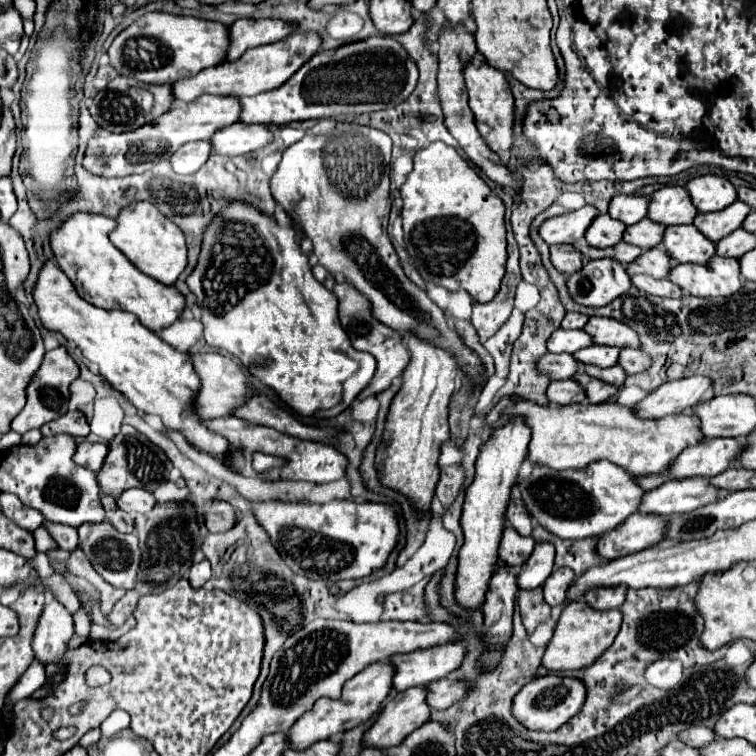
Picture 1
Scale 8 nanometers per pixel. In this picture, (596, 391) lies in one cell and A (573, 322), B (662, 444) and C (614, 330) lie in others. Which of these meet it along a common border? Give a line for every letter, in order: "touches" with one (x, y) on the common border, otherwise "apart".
A: apart
B: touches (595, 403)
C: apart

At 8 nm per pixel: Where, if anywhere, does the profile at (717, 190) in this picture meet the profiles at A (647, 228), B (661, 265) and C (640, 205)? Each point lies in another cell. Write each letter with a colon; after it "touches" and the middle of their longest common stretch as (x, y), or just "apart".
A: apart
B: apart
C: apart

